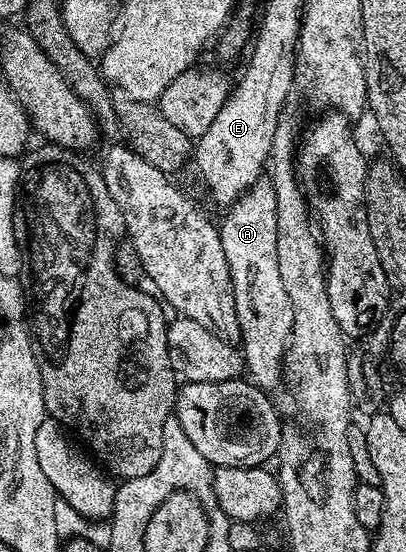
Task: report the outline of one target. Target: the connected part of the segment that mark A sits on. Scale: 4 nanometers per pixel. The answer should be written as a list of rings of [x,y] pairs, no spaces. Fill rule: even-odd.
[[[260,179],[237,201],[228,206],[226,215],[219,221],[219,232],[223,243],[223,255],[227,255],[227,267],[229,278],[233,284],[233,298],[235,299],[235,311],[241,328],[239,348],[245,358],[245,369],[251,378],[252,384],[259,389],[273,391],[277,384],[283,381],[283,362],[285,348],[291,339],[291,327],[293,326],[293,312],[291,311],[291,299],[287,299],[287,290],[283,287],[283,278],[279,276],[279,255],[277,254],[277,204],[275,203],[275,187],[272,181]]]

